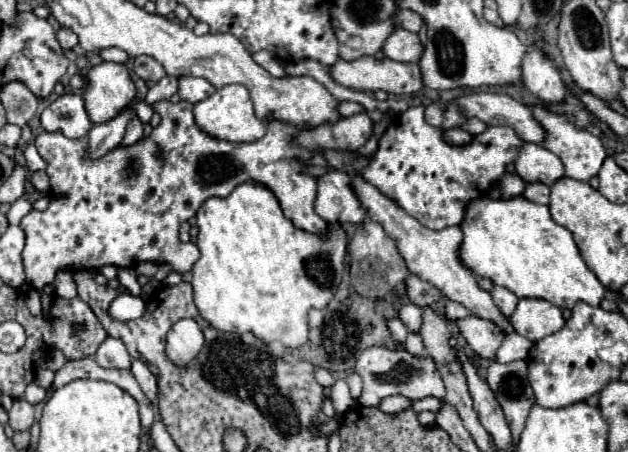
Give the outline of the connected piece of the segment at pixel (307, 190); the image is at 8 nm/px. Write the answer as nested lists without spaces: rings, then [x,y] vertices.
[[[158,101],[158,105],[152,105],[152,109],[162,117],[162,121],[160,121],[158,127],[152,129],[150,137],[146,137],[146,139],[142,139],[142,141],[138,141],[138,143],[134,143],[134,145],[130,145],[130,147],[116,147],[116,149],[112,149],[110,153],[106,153],[102,159],[96,159],[96,161],[86,161],[86,159],[82,159],[82,155],[84,155],[84,151],[86,151],[86,145],[88,145],[86,139],[68,139],[68,137],[64,137],[62,133],[46,133],[46,131],[36,137],[34,145],[36,145],[38,153],[42,155],[42,159],[46,159],[46,163],[48,163],[46,173],[48,173],[48,177],[50,177],[50,185],[52,185],[52,187],[50,187],[50,193],[54,195],[54,199],[50,199],[50,207],[48,207],[44,213],[40,213],[40,211],[30,211],[30,213],[20,221],[20,227],[22,227],[24,233],[26,233],[26,247],[24,247],[24,251],[22,251],[24,269],[26,269],[26,279],[28,279],[28,283],[30,283],[34,289],[42,289],[46,283],[52,283],[52,281],[54,281],[54,273],[60,271],[60,269],[64,269],[64,271],[70,271],[70,269],[72,269],[72,271],[80,271],[80,269],[100,269],[100,267],[104,267],[104,265],[136,267],[136,265],[140,265],[140,263],[144,263],[144,261],[156,261],[156,263],[170,263],[172,269],[178,271],[178,273],[190,271],[190,267],[192,267],[194,261],[200,257],[200,253],[198,253],[198,247],[196,247],[194,243],[180,243],[180,239],[178,239],[180,223],[186,221],[186,219],[190,219],[190,217],[194,217],[196,211],[198,211],[198,207],[200,207],[208,197],[226,197],[236,185],[240,185],[240,183],[244,183],[244,181],[260,181],[260,183],[264,183],[266,187],[270,187],[270,189],[274,191],[274,195],[276,195],[278,201],[280,201],[280,207],[282,207],[284,215],[286,215],[296,227],[300,227],[300,229],[304,229],[304,231],[310,231],[310,233],[322,233],[328,223],[314,213],[316,179],[310,177],[310,175],[302,175],[302,173],[300,173],[300,171],[302,171],[302,161],[308,159],[308,157],[312,157],[312,153],[316,151],[316,147],[332,147],[332,149],[340,149],[340,151],[356,151],[356,149],[360,149],[360,147],[370,139],[370,135],[372,135],[372,125],[374,125],[372,119],[366,115],[366,111],[356,113],[356,115],[346,117],[346,119],[340,119],[340,121],[334,123],[334,125],[330,125],[330,123],[320,125],[320,127],[316,127],[316,129],[296,129],[296,127],[286,125],[286,123],[280,123],[280,121],[270,121],[268,127],[266,127],[266,135],[264,135],[262,139],[252,141],[252,143],[228,143],[228,141],[212,139],[210,135],[206,135],[204,131],[198,129],[198,125],[196,125],[196,121],[194,121],[194,115],[192,115],[192,105],[190,105],[188,101],[180,101],[180,103]]]

